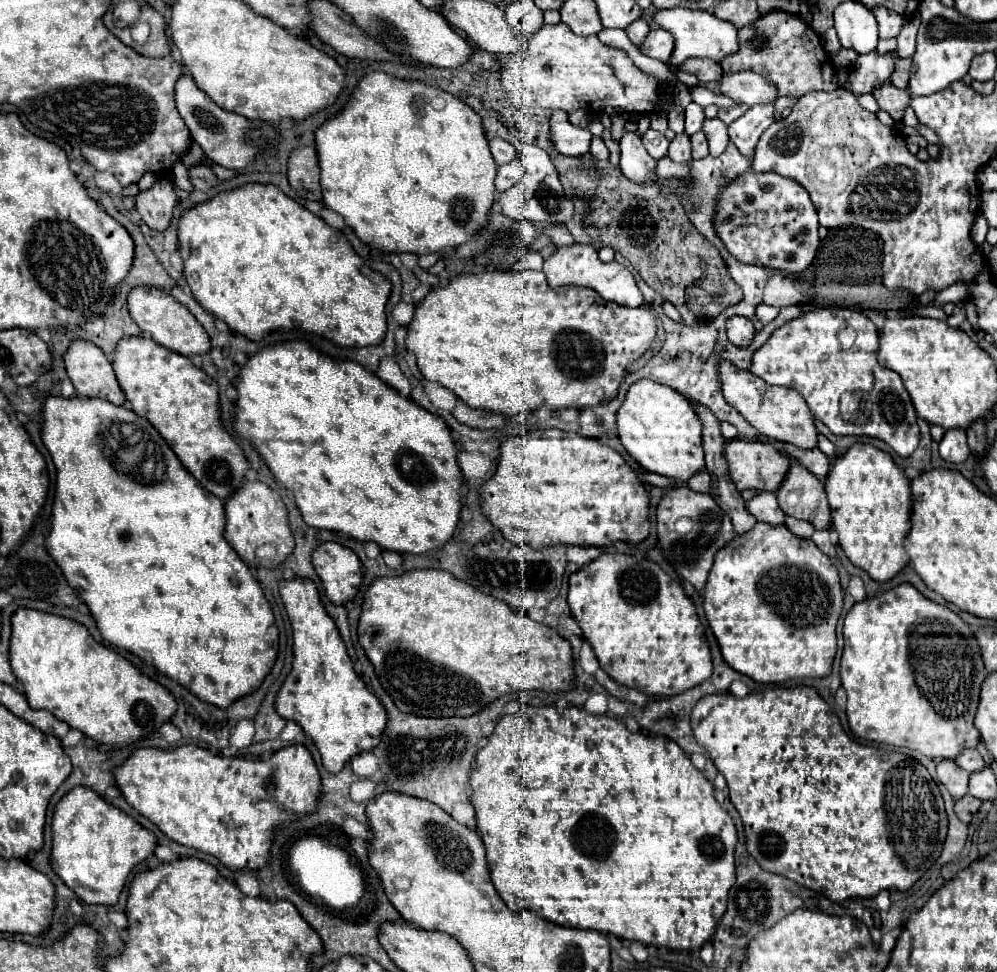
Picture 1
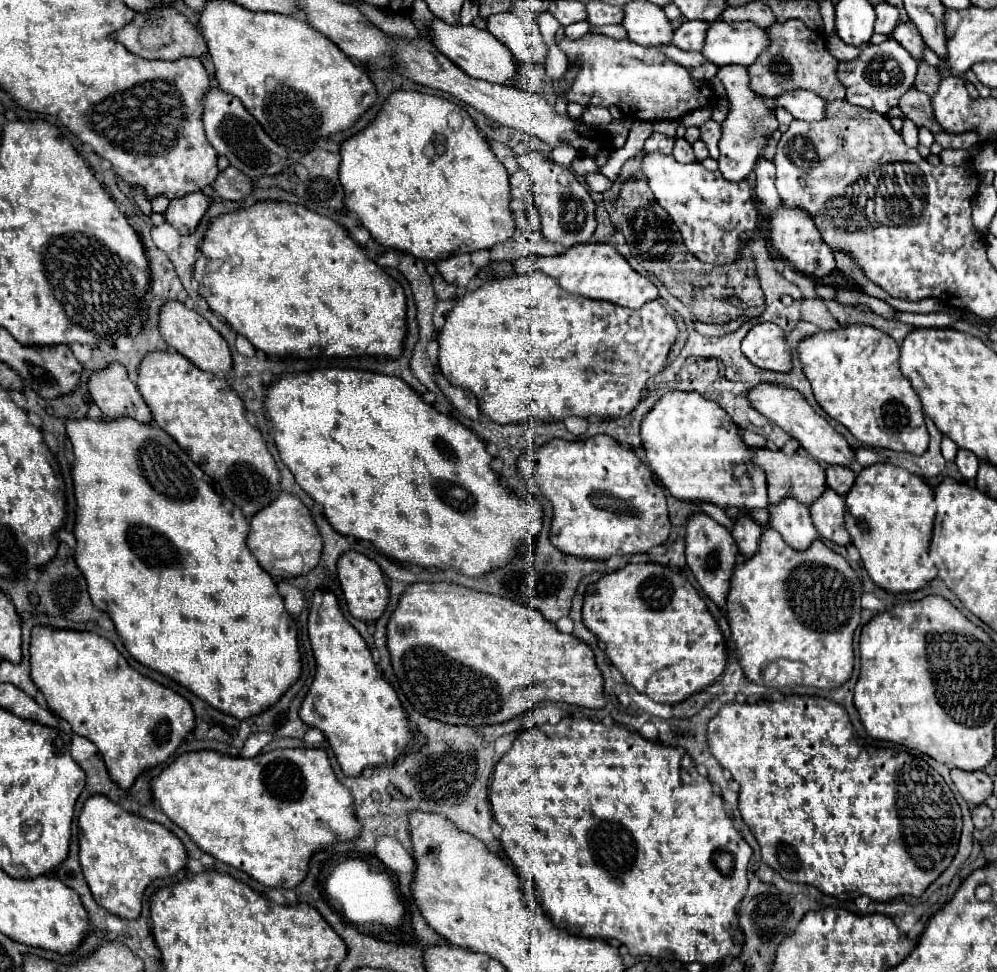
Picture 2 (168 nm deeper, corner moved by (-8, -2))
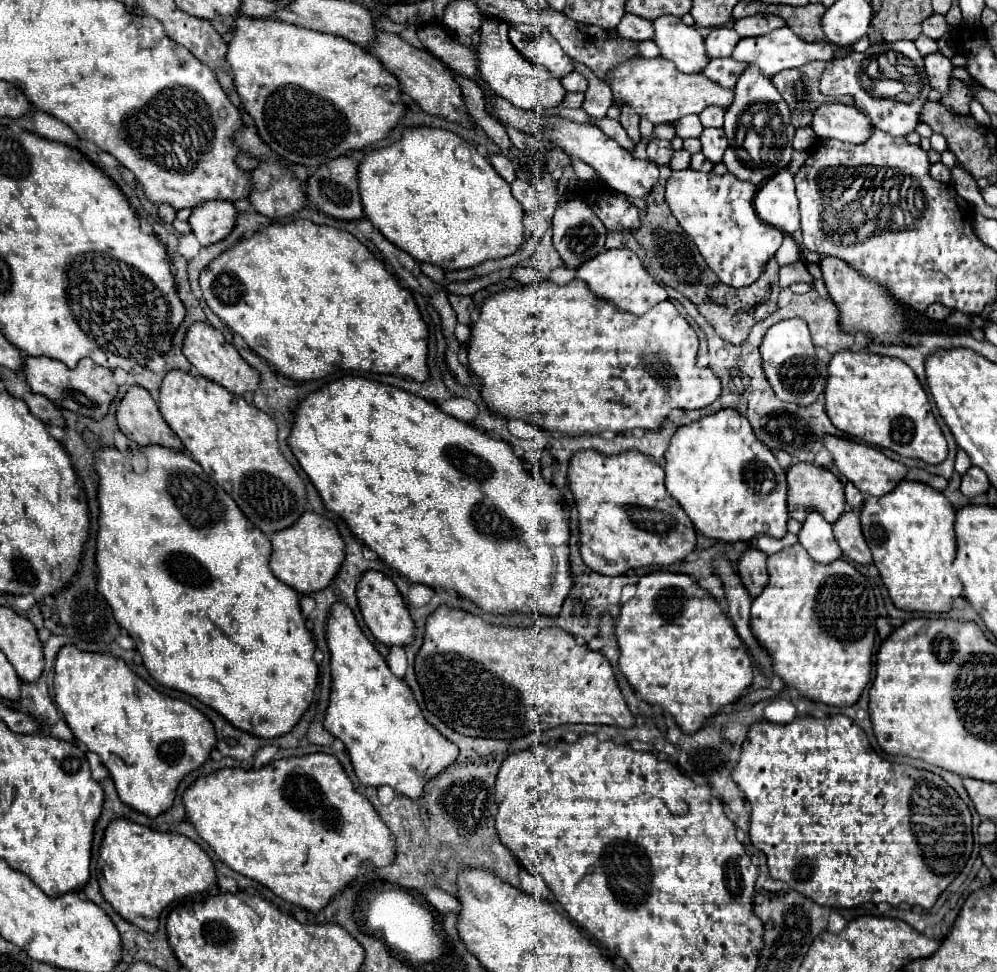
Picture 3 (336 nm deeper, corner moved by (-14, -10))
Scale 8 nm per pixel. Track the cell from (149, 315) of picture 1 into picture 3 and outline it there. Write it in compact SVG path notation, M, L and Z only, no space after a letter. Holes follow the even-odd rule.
M194 322L186 336L184 336L184 346L182 346L184 356L188 358L188 362L198 370L198 374L206 376L208 380L224 386L228 392L232 394L246 394L246 392L254 392L258 388L258 372L254 368L250 368L240 354L236 352L236 348L232 344L228 344L222 336L220 330L216 330L214 326L210 326L208 322Z

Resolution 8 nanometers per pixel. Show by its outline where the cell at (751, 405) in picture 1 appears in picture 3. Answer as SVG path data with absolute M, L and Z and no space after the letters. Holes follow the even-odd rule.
M826 434L822 438L822 444L824 448L832 454L832 462L834 466L864 494L870 494L870 496L884 496L886 492L890 492L896 482L904 480L906 478L906 466L896 462L896 460L890 460L886 458L880 450L872 448L872 446L866 446L866 444L860 444L860 442L854 442L854 440L846 440L846 438L840 438L840 436L832 436L832 434Z

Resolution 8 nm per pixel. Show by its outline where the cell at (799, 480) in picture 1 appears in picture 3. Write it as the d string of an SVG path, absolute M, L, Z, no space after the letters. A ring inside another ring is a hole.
M846 510L834 524L834 538L840 546L840 550L858 564L872 564L872 554L870 548L864 542L862 530L860 530L860 520L858 520L858 512L854 510Z

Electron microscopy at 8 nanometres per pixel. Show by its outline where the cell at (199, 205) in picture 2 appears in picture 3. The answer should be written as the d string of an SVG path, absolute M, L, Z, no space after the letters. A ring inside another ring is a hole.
M208 200L192 208L188 224L200 246L210 246L228 236L236 220L236 208L226 200Z

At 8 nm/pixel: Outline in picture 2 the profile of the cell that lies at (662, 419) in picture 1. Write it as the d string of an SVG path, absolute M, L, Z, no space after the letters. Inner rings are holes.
M668 392L642 420L642 446L648 466L666 490L684 502L710 502L720 508L768 508L764 470L754 466L752 448L744 444L742 430L732 422L730 414L720 410L716 402L706 400L696 392Z

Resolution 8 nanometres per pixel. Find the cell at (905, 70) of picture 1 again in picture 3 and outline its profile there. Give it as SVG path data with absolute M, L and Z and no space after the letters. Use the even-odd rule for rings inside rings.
M950 78L948 82L950 90L946 96L940 96L940 104L944 102L944 106L948 106L948 110L952 110L954 114L968 114L968 106L970 106L970 90L966 88L966 84L962 80Z

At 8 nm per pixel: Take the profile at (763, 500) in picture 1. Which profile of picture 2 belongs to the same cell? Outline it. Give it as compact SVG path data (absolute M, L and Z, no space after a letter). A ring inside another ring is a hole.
M786 498L778 506L768 506L768 510L772 514L770 528L778 530L792 548L806 550L818 538L818 530L812 524L806 504L794 498Z

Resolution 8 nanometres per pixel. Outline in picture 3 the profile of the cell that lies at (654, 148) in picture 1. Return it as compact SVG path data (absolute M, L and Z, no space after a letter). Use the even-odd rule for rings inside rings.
M652 140L648 144L648 150L646 152L648 152L648 158L654 164L658 164L658 166L668 166L670 164L670 158L674 154L672 144L668 140Z

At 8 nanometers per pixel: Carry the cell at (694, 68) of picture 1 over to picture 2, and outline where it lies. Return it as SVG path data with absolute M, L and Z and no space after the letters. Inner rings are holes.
M738 64L722 66L718 70L718 78L722 80L722 84L726 88L728 102L730 102L730 112L728 112L726 120L720 124L722 138L718 144L720 154L722 154L722 146L724 146L724 164L720 158L718 158L718 164L720 164L720 172L726 180L740 182L740 180L748 178L748 174L754 170L754 162L758 162L758 158L764 156L768 136L772 136L778 130L778 120L774 116L774 110L762 100L762 96L758 96L754 90L750 90L748 70L744 66L738 66ZM734 118L740 118L736 132L734 132Z

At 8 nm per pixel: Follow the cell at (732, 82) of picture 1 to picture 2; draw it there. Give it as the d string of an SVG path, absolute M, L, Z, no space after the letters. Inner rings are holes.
M796 90L782 94L774 100L776 108L786 108L794 118L806 122L818 122L826 114L826 100L808 90Z

